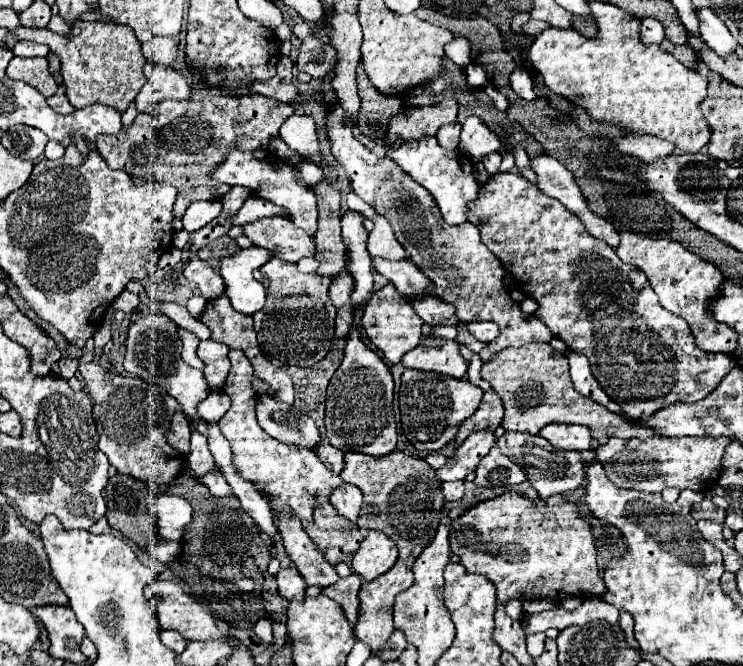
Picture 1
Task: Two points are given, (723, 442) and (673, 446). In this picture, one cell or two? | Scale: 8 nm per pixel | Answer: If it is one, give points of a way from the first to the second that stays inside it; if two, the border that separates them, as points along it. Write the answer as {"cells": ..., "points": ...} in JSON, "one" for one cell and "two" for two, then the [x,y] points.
{"cells":"one","points":[[688,456]]}

